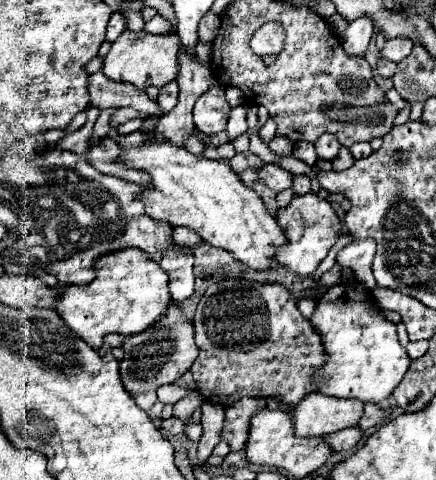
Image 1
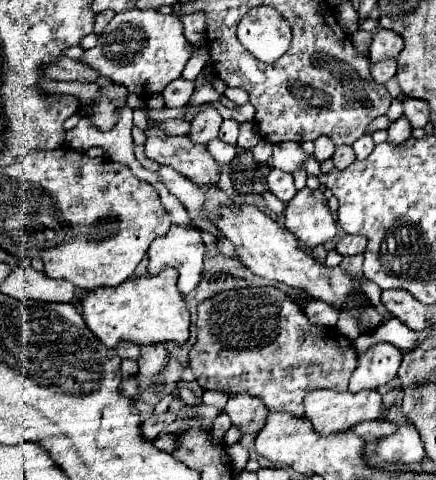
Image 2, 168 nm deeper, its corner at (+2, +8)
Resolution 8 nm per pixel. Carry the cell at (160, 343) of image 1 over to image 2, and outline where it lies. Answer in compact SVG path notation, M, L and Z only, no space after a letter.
M152 344L152 346L142 346L142 356L138 360L138 376L140 378L156 378L168 362L168 352L164 344Z

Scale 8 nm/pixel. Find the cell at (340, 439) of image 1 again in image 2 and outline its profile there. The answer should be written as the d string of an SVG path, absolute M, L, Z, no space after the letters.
M374 420L374 422L362 422L352 428L358 436L362 436L366 442L374 442L380 438L386 438L398 430L398 424L388 422L388 420Z

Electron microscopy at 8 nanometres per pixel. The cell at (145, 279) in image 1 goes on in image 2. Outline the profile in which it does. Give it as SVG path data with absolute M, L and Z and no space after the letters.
M166 268L160 276L142 276L142 278L130 278L114 288L96 288L90 290L88 296L78 302L78 308L82 310L82 316L88 324L88 328L108 346L116 348L122 340L134 342L138 346L150 346L150 344L166 344L176 342L182 346L190 332L190 312L184 304L184 296L178 292L176 286L178 270Z

